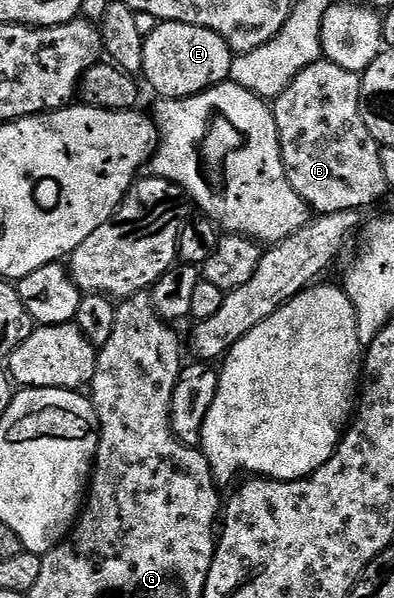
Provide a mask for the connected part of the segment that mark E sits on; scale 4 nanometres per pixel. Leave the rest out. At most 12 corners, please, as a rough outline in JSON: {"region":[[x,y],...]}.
{"region":[[162,21],[144,34],[141,73],[158,98],[229,80],[215,31]]}

